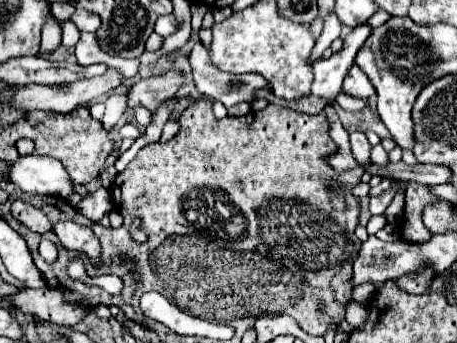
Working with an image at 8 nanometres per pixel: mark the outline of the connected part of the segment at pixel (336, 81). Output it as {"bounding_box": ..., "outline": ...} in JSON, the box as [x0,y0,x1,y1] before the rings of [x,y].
{"bounding_box":[312,22,372,102],"outline":[[[366,22],[348,34],[340,52],[332,54],[328,60],[314,62],[314,82],[312,82],[314,96],[334,102],[334,98],[342,92],[342,80],[346,72],[352,68],[358,50],[362,48],[362,44],[370,34],[372,34],[372,28]]]}

